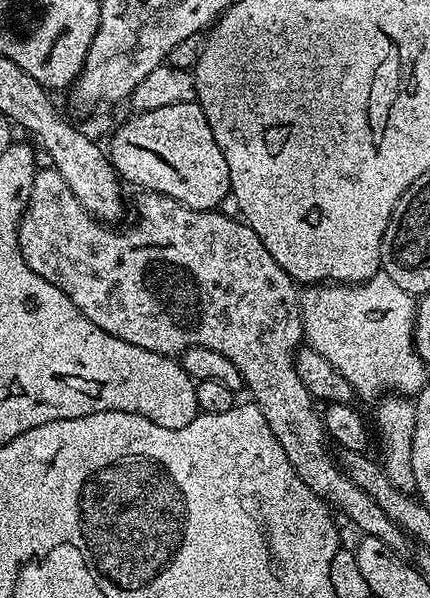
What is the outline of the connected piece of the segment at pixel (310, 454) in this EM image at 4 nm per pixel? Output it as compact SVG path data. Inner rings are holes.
M36 169L31 199L19 225L19 247L21 256L25 256L25 264L29 264L29 268L33 268L33 272L37 272L37 276L41 276L45 280L49 280L49 284L61 288L61 292L65 292L65 296L69 296L69 300L73 300L73 304L77 304L80 312L89 320L93 320L93 324L97 324L97 328L109 332L109 336L117 336L117 340L125 340L125 344L133 344L137 348L145 348L149 352L168 356L181 356L189 348L200 346L201 348L213 348L213 352L221 352L221 356L233 360L233 364L237 364L237 372L241 372L243 377L246 393L252 394L248 395L253 399L255 405L261 408L261 416L265 416L265 424L269 424L273 436L277 436L277 444L281 444L281 448L285 448L285 456L289 456L289 464L293 464L293 472L297 472L297 476L301 476L305 485L322 502L326 502L340 515L343 513L359 529L360 535L377 536L377 540L385 540L385 544L389 544L389 548L393 548L393 552L406 555L408 553L407 544L409 544L407 534L391 523L389 516L385 516L385 512L381 512L379 505L368 494L361 492L361 488L357 488L357 484L353 484L344 476L343 469L339 467L339 463L334 457L330 458L327 455L329 439L323 428L320 411L318 409L315 411L316 399L312 398L305 388L305 384L301 384L301 376L297 376L295 368L295 352L300 349L301 343L304 341L301 294L297 289L295 279L290 278L284 272L281 264L277 264L277 260L273 260L273 256L269 256L265 244L261 244L261 236L257 236L257 232L253 232L253 228L249 228L247 223L238 217L235 219L230 218L227 214L219 214L223 212L218 209L194 210L164 194L143 192L138 196L140 198L135 202L135 226L127 226L124 230L115 231L113 230L115 228L108 229L103 222L96 221L95 217L85 210L77 200L77 196L73 196L73 192L69 192L69 184L65 184L65 180L61 180L61 176L56 170Z

